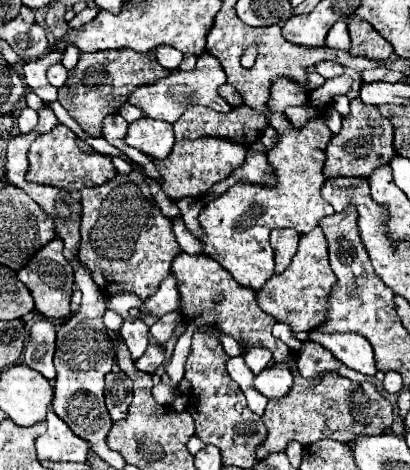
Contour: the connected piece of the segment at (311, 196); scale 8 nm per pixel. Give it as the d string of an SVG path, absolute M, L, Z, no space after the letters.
M268 112L268 118L270 118L270 126L280 132L278 146L268 152L268 160L276 170L278 186L236 184L224 196L218 196L212 202L208 202L198 216L200 226L202 226L202 236L198 240L204 244L204 256L210 256L216 262L220 262L222 268L226 268L238 284L252 288L252 290L260 290L264 282L274 274L274 252L268 240L270 230L294 228L296 232L310 232L318 226L320 218L334 214L334 208L328 202L324 202L324 198L320 196L320 190L326 182L322 174L322 166L326 160L324 148L328 146L328 140L332 138L332 132L328 130L328 126L322 120L310 120L302 130L294 130L290 122L284 118L284 114Z

